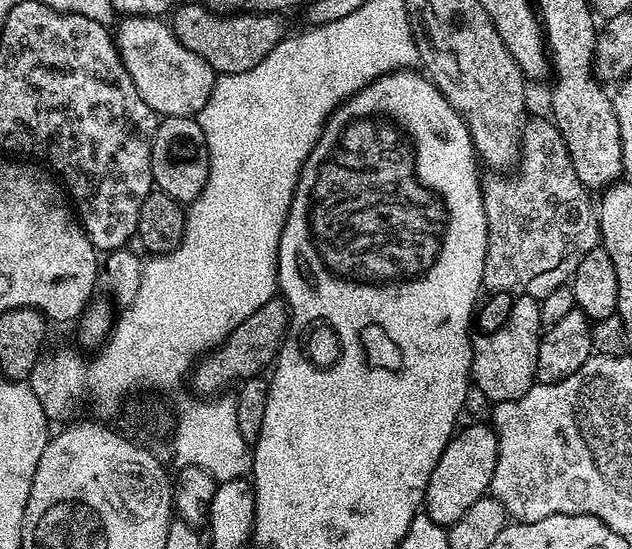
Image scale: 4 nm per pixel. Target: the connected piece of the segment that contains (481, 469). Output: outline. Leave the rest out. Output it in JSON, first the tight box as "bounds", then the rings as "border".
{"bounds":[423,421,498,529],"border":[[[472,421],[468,428],[457,430],[452,440],[442,449],[442,457],[438,457],[438,465],[434,465],[434,473],[430,473],[430,481],[424,490],[423,510],[438,525],[445,529],[452,526],[474,505],[474,501],[485,498],[489,494],[494,477],[494,465],[498,465],[498,437],[491,426],[484,421]]]}

